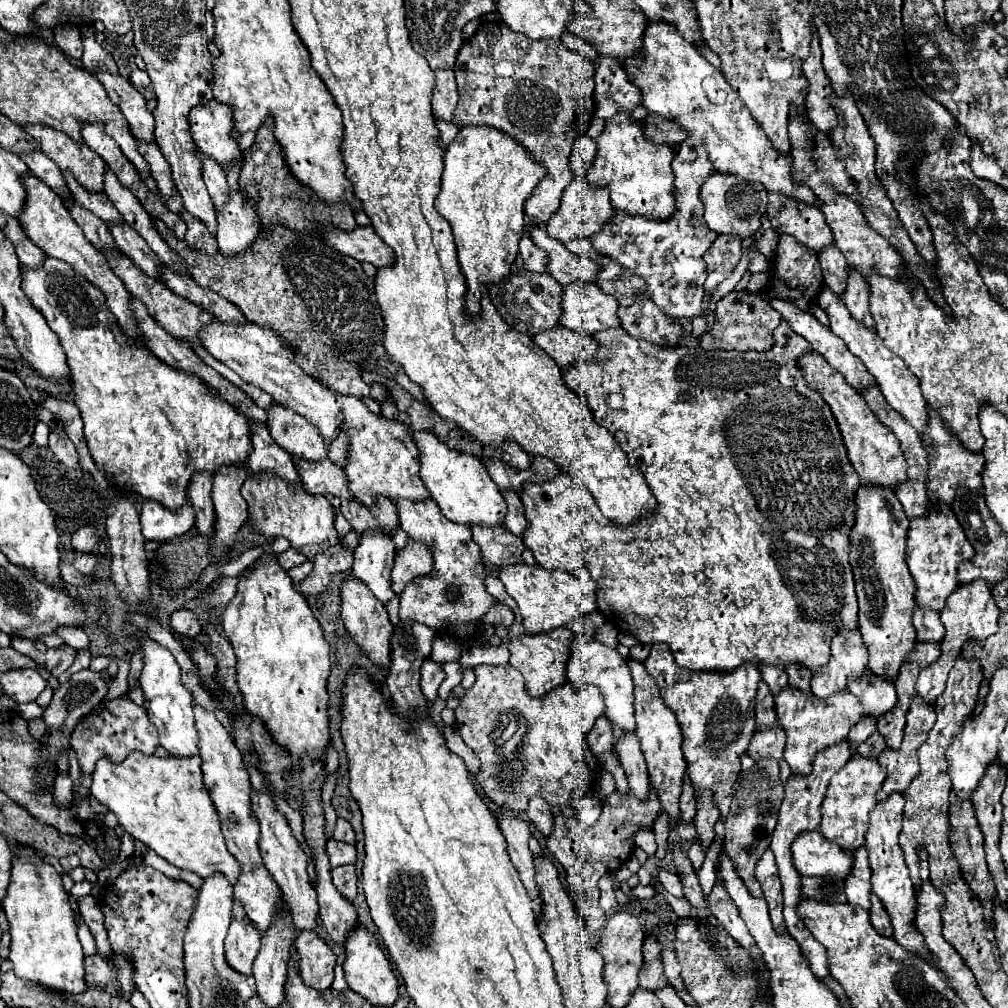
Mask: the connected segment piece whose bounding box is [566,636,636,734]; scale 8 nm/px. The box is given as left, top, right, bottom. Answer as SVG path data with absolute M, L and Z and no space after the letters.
M578 636L578 640L574 640L574 648L572 648L572 656L568 660L566 674L572 682L592 684L602 692L604 706L606 706L604 718L614 728L618 728L622 734L632 734L636 730L634 708L632 708L632 700L634 700L632 674L630 674L630 668L628 668L628 660L622 658L614 648L604 646L598 640L588 640L584 636Z

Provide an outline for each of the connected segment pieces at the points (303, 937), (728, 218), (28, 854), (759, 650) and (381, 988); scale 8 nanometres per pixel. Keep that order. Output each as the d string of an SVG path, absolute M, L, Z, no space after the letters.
M300 932L296 936L296 948L300 952L300 976L314 990L330 988L334 980L336 954L316 932Z
M712 172L700 188L700 200L704 202L704 220L714 232L736 234L744 238L754 236L754 232L760 228L760 216L766 212L768 192L760 182L744 180L736 174Z
M20 846L20 856L12 860L12 878L8 894L2 902L2 910L10 922L10 956L14 974L34 984L50 986L58 992L80 994L88 988L84 970L84 952L76 934L76 922L72 920L72 906L68 892L62 888L60 874L44 862L28 846Z
M784 320L774 330L774 344L764 350L748 352L714 352L700 346L692 348L660 348L652 342L642 342L628 336L622 328L612 328L594 334L602 342L596 360L588 364L578 364L564 374L568 388L582 390L588 406L594 410L594 420L604 426L622 446L630 458L630 466L636 466L650 486L658 508L644 522L621 527L603 516L596 501L586 488L576 486L574 480L560 472L556 480L544 484L528 484L520 494L526 518L530 520L524 532L524 544L534 552L536 562L546 570L566 570L586 568L596 580L598 588L598 612L612 624L618 632L632 634L642 644L668 644L676 664L690 670L722 670L732 672L740 664L770 664L776 668L788 668L790 664L800 664L816 674L824 664L828 664L830 642L842 630L858 628L858 602L854 592L854 574L848 562L850 552L850 530L856 522L856 490L860 488L860 478L848 460L848 450L844 446L838 422L824 402L824 398L808 388L798 358L812 352L808 340L798 336Z
M356 928L354 932L350 932L350 936L346 940L344 972L346 972L348 986L356 994L366 998L370 1004L374 1004L374 1006L392 1006L398 1000L398 980L394 976L390 960L384 954L378 940L366 928Z

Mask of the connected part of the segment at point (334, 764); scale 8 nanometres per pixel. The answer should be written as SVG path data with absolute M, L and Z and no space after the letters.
M331 744L330 746L328 746L328 752L326 754L325 763L326 763L325 767L327 775L334 773L338 769L339 756Z

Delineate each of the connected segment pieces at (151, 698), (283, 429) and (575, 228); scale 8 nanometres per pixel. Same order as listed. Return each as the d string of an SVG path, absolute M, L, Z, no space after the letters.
M144 638L140 640L142 654L144 654L144 670L140 674L140 686L146 698L146 710L150 720L160 732L160 744L168 750L170 756L176 758L192 758L200 754L198 730L194 724L194 710L192 710L192 692L180 682L180 666L176 664L174 656L160 646L158 642Z
M276 404L268 410L268 426L274 442L288 454L304 460L324 460L328 450L316 426L304 416Z
M586 178L580 180L572 180L564 192L562 192L562 204L560 208L552 214L552 218L546 222L546 230L548 236L560 240L562 244L578 238L580 234L596 234L600 232L604 226L608 226L612 222L612 204L608 200L608 194L604 190L600 192L590 192Z

